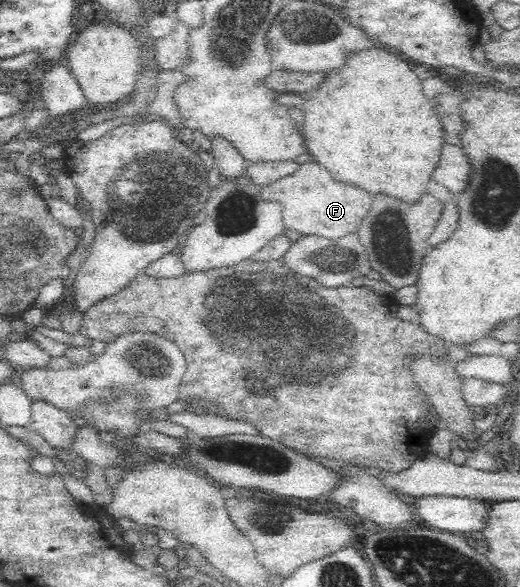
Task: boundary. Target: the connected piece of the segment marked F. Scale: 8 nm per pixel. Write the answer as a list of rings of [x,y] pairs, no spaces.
[[[317,161],[301,166],[293,176],[277,180],[275,184],[262,185],[264,196],[277,200],[282,206],[282,218],[286,229],[302,236],[317,236],[337,241],[345,236],[358,233],[365,214],[371,208],[371,194],[363,188],[335,180]]]

